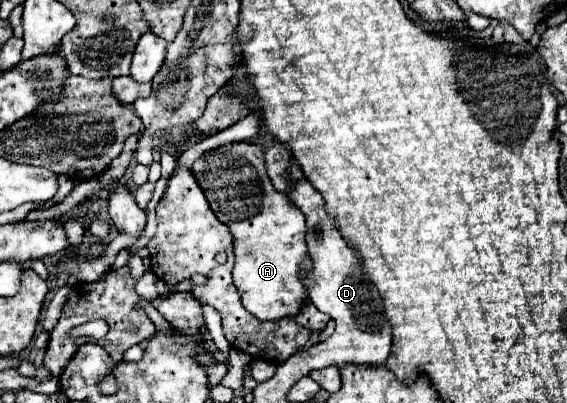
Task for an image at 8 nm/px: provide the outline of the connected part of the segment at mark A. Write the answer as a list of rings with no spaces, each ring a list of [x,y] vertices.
[[[250,142],[224,144],[202,154],[190,170],[212,212],[234,236],[236,264],[232,276],[244,308],[258,320],[280,320],[298,314],[308,298],[300,278],[300,270],[310,266],[304,238],[306,222],[304,214],[286,200],[286,194],[274,190],[266,174],[262,148]]]

